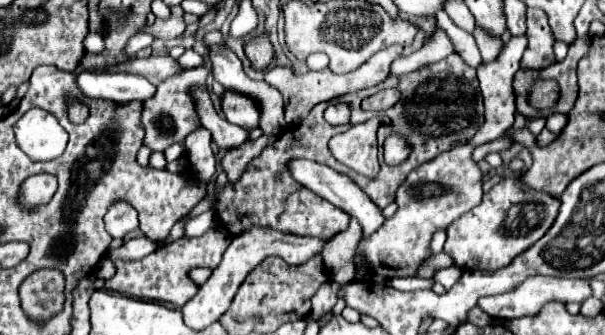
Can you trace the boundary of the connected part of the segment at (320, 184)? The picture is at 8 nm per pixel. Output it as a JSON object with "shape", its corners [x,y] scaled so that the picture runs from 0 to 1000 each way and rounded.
{"shape":[[[488,478],[488,484],[481,484],[481,519],[484,519],[484,531],[491,543],[498,543],[501,555],[507,555],[521,579],[527,579],[531,591],[544,597],[557,621],[564,621],[574,639],[580,639],[583,651],[590,651],[593,669],[597,669],[597,681],[600,681],[600,710],[613,704],[636,663],[636,651],[630,645],[630,627],[620,621],[620,609],[613,609],[610,585],[593,555],[587,555],[577,525],[560,519],[560,513],[554,513],[554,507],[540,501],[540,496],[531,496],[524,484],[514,484],[514,478]]]}

